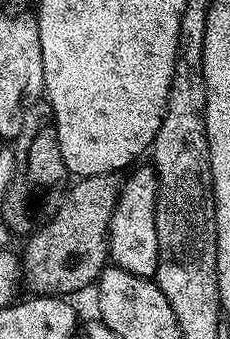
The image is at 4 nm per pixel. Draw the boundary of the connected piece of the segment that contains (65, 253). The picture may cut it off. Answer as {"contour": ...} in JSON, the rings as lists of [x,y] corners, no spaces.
{"contour":[[[122,173],[98,174],[92,178],[78,179],[64,193],[63,202],[55,207],[55,214],[34,234],[26,239],[27,247],[21,250],[22,281],[28,291],[39,296],[72,296],[86,286],[94,287],[99,281],[99,273],[109,262],[107,233],[111,227],[111,217],[119,199],[119,191],[123,189],[125,178]]]}

